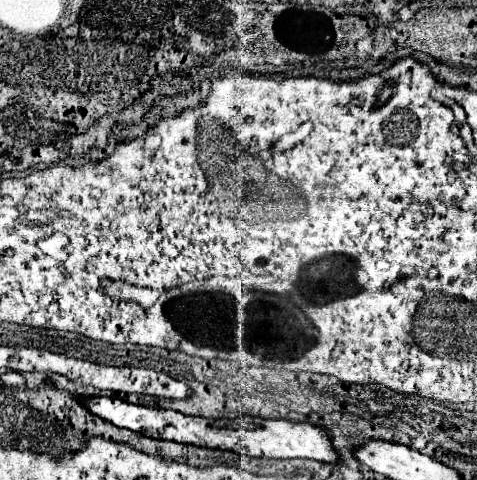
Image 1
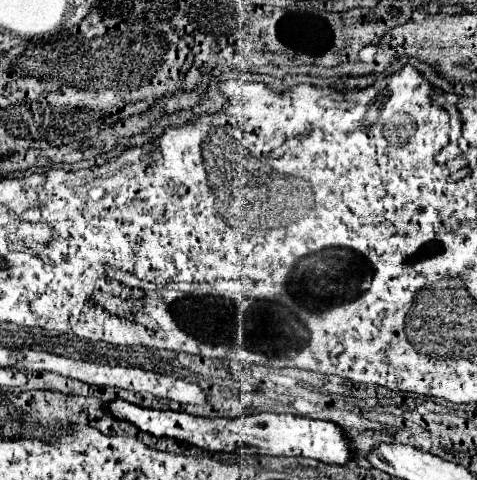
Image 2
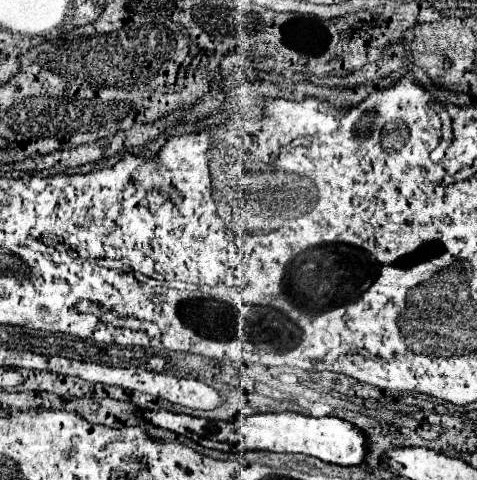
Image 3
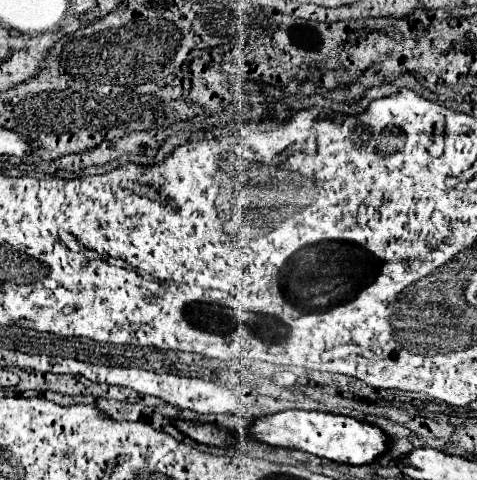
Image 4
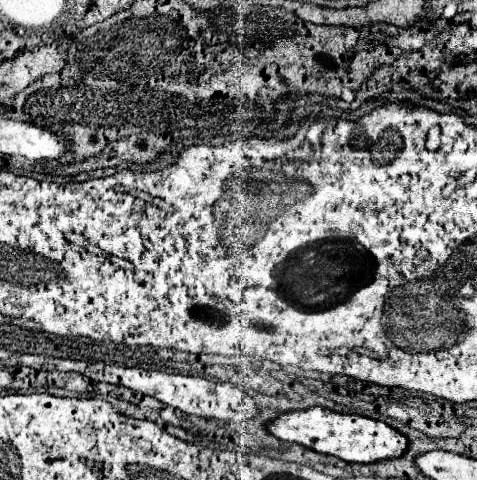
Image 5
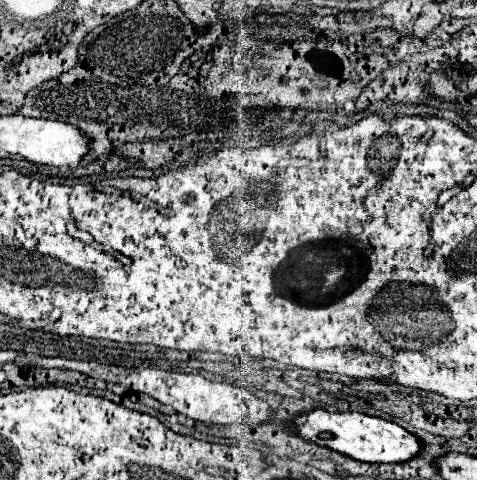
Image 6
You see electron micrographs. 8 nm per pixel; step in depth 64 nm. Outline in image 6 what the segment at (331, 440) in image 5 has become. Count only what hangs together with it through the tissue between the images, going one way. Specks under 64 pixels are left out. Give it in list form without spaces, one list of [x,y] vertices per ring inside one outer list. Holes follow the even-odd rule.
[[[316,408],[312,412],[298,416],[294,422],[296,422],[296,434],[300,438],[316,442],[320,446],[328,446],[360,462],[408,462],[416,458],[424,446],[420,438],[416,438],[402,426],[360,412],[332,412],[326,408]]]

